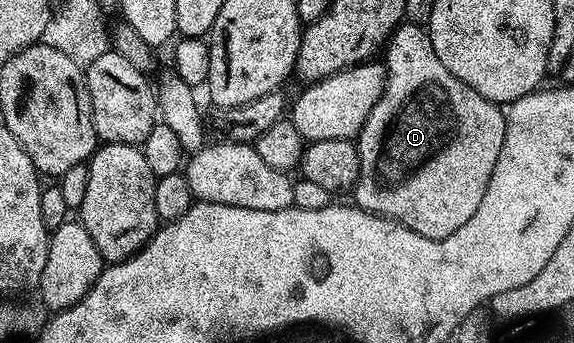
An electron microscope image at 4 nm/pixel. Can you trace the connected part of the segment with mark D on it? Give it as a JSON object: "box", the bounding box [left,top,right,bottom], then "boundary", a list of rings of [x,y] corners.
{"box":[352,25,506,241],"boundary":[[[399,25],[385,46],[385,53],[386,86],[356,138],[360,175],[352,197],[358,208],[390,217],[428,239],[439,241],[452,235],[452,231],[460,231],[472,219],[476,207],[480,207],[496,159],[500,159],[500,147],[504,147],[506,113],[456,79],[440,63],[440,55],[436,55],[436,47],[432,47],[429,32],[423,26]]]}

